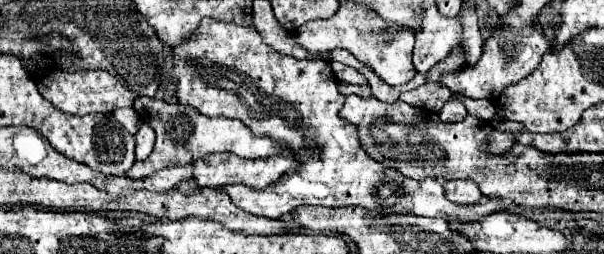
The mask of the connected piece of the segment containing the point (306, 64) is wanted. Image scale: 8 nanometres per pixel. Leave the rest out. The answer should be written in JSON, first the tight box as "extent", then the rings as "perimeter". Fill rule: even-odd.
{"extent":[170,21,518,223],"perimeter":[[[202,21],[202,25],[198,25],[198,29],[192,33],[192,37],[188,37],[182,45],[170,47],[170,57],[172,57],[170,79],[176,83],[176,95],[180,103],[196,107],[206,117],[222,115],[222,117],[240,119],[256,135],[274,137],[276,141],[282,141],[296,151],[296,157],[302,165],[292,173],[286,173],[276,185],[270,185],[264,191],[256,191],[246,185],[224,187],[230,199],[248,213],[274,219],[292,213],[302,205],[322,205],[322,207],[358,205],[386,215],[414,213],[422,217],[440,217],[444,221],[474,223],[496,211],[510,211],[510,213],[518,211],[512,201],[502,201],[502,199],[490,199],[486,203],[476,203],[476,205],[452,203],[446,199],[444,187],[438,179],[414,181],[404,177],[396,169],[386,169],[382,163],[374,161],[370,155],[366,155],[360,149],[360,141],[354,125],[342,121],[339,117],[345,96],[336,89],[336,77],[330,69],[330,63],[322,59],[296,59],[290,55],[276,53],[274,49],[270,49],[270,45],[262,41],[260,33],[254,27],[222,23],[222,21]]]}

